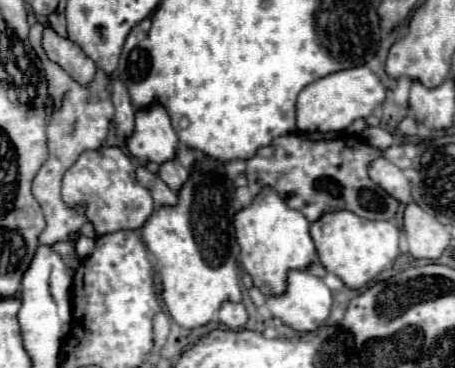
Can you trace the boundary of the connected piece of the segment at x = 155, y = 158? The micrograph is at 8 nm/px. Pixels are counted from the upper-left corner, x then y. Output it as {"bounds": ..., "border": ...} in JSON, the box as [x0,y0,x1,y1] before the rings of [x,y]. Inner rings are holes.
{"bounds":[126,105,180,165],"border":[[[152,105],[146,111],[136,111],[134,135],[126,143],[128,151],[144,165],[162,165],[164,161],[172,161],[180,149],[172,121],[162,105]]]}

